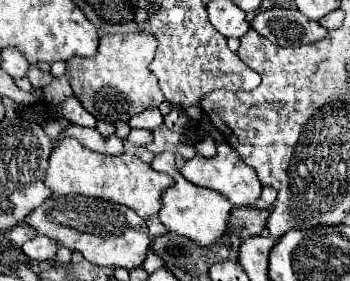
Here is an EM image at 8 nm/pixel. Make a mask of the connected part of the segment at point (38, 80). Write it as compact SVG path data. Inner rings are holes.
M30 66L30 70L26 72L26 78L30 80L30 84L34 88L44 88L44 86L48 86L52 82L54 76L50 72L42 72L38 66Z

